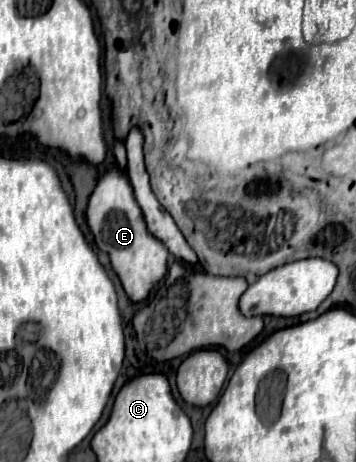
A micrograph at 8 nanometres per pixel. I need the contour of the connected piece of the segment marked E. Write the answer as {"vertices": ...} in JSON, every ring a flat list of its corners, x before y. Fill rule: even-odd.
{"vertices":[[112,169,104,177,100,177,94,193,90,195,86,219,94,235,96,247,110,255,110,265,114,273,120,277,128,299,132,303,148,299,152,287,158,281,162,281,162,277,168,271,168,249,148,233,126,173]]}

